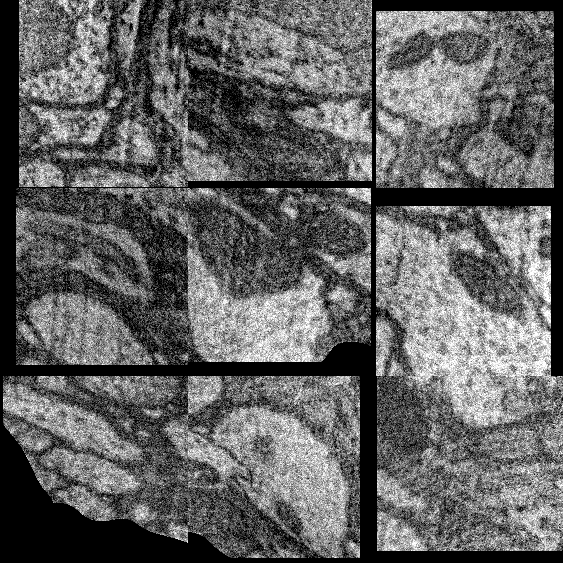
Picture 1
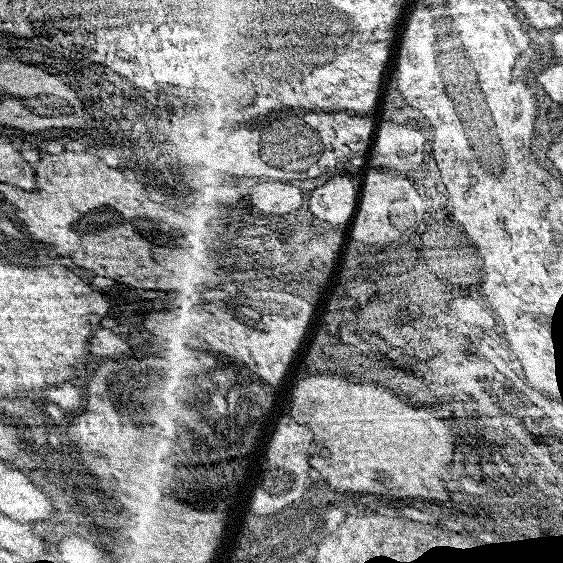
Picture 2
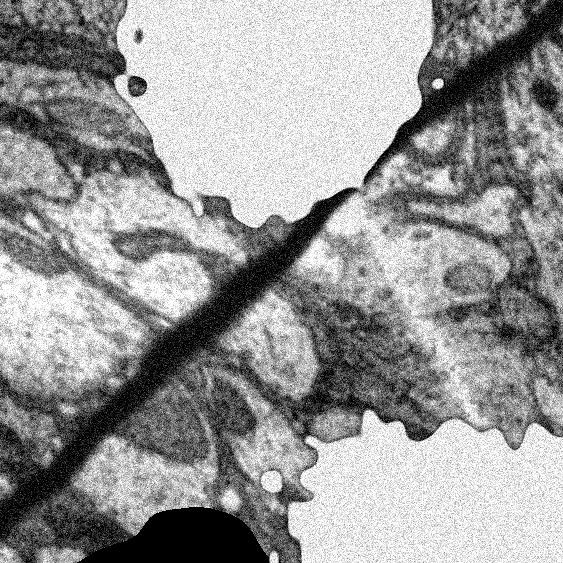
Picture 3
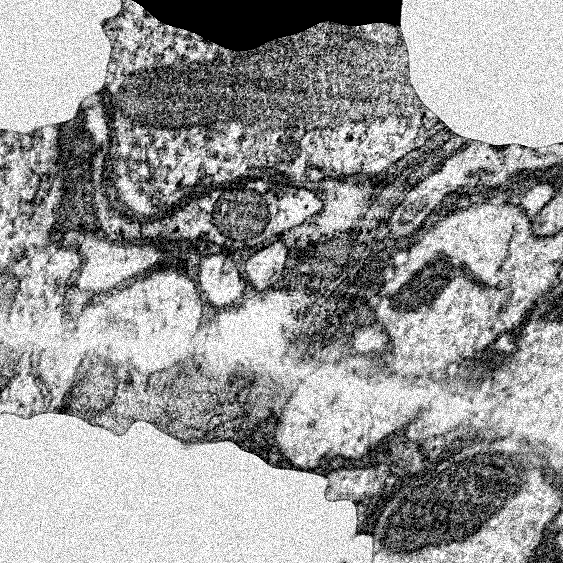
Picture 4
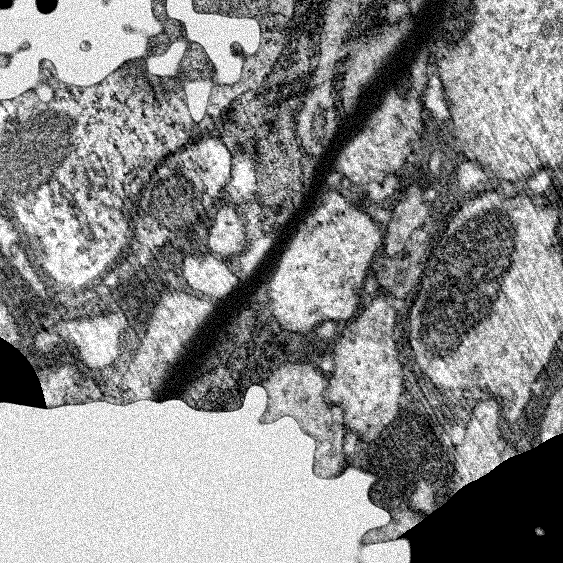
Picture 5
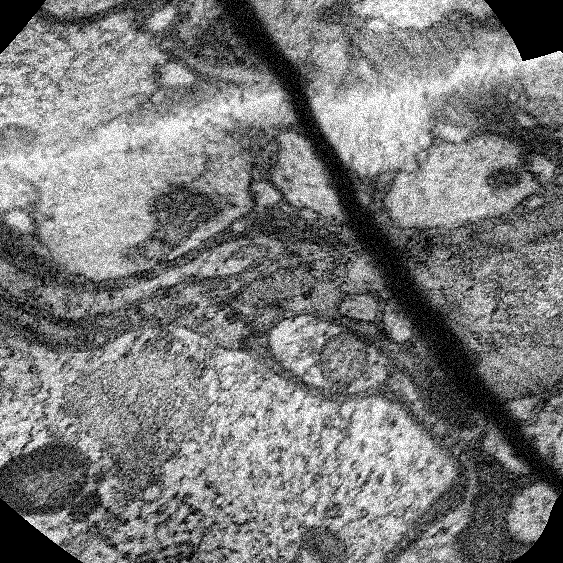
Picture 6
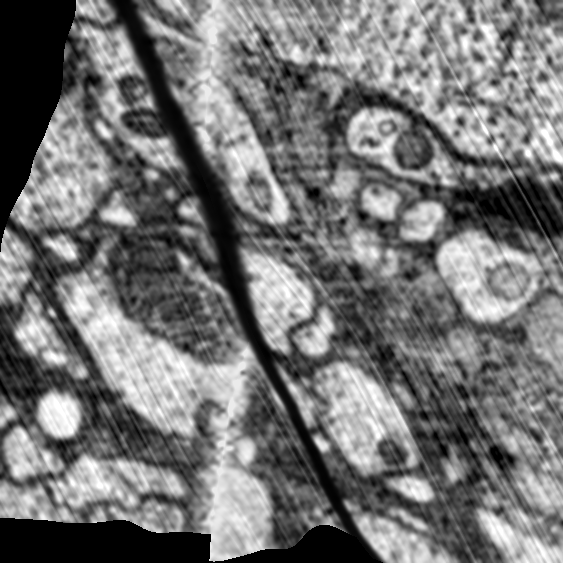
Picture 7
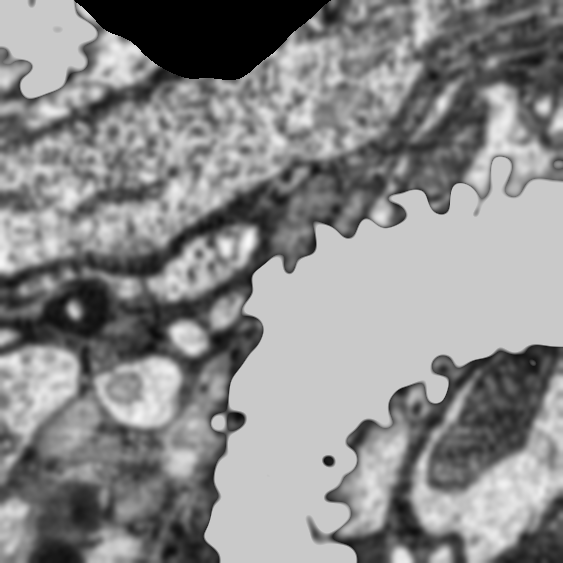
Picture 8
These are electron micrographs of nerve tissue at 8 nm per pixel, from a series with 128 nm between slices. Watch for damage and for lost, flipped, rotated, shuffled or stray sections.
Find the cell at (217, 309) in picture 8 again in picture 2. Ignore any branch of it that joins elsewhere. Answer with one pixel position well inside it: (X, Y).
(278, 198)

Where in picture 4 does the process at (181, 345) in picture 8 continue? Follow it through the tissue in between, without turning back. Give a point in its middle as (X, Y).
(221, 282)

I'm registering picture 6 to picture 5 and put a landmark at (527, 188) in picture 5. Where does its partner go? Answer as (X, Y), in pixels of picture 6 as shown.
(192, 25)

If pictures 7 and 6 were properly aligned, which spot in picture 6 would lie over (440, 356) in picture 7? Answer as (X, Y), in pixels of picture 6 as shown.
(445, 285)

